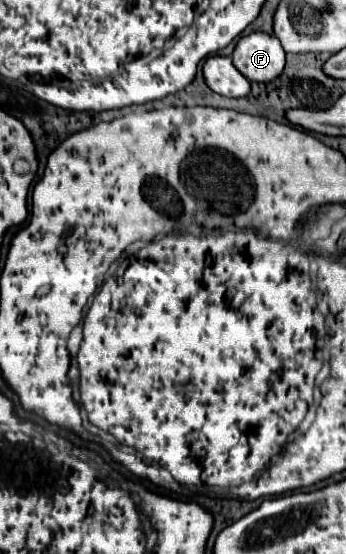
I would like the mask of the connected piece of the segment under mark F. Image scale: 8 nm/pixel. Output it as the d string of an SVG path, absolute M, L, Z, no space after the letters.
M265 32L241 36L233 50L235 68L253 82L275 80L285 66L285 50L279 40Z

